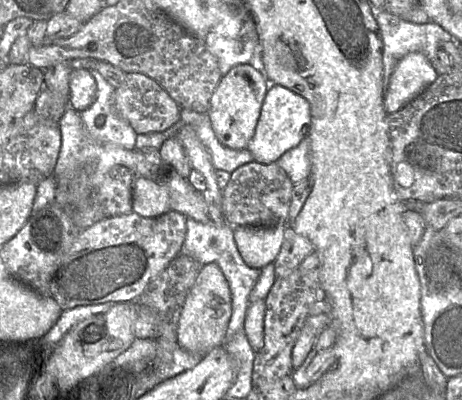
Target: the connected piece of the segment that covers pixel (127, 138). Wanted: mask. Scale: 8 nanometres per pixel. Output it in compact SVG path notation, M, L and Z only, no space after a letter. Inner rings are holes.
M90 71L97 84L96 98L89 108L79 113L88 135L97 143L114 144L127 150L135 149L137 134L115 108L114 87L99 72Z

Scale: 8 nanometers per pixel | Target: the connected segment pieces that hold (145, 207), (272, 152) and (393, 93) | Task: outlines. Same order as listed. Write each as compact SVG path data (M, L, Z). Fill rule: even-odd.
M137 177L133 182L132 211L141 217L158 217L171 210L168 190L151 180Z
M270 84L247 150L252 153L254 160L258 163L277 162L284 153L297 146L307 136L310 123L310 104L305 98L285 87Z
M410 52L397 63L384 96L384 108L388 114L400 110L433 83L438 74L421 52Z

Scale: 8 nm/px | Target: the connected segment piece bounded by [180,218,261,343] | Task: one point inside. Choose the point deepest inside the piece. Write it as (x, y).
(206, 243)

